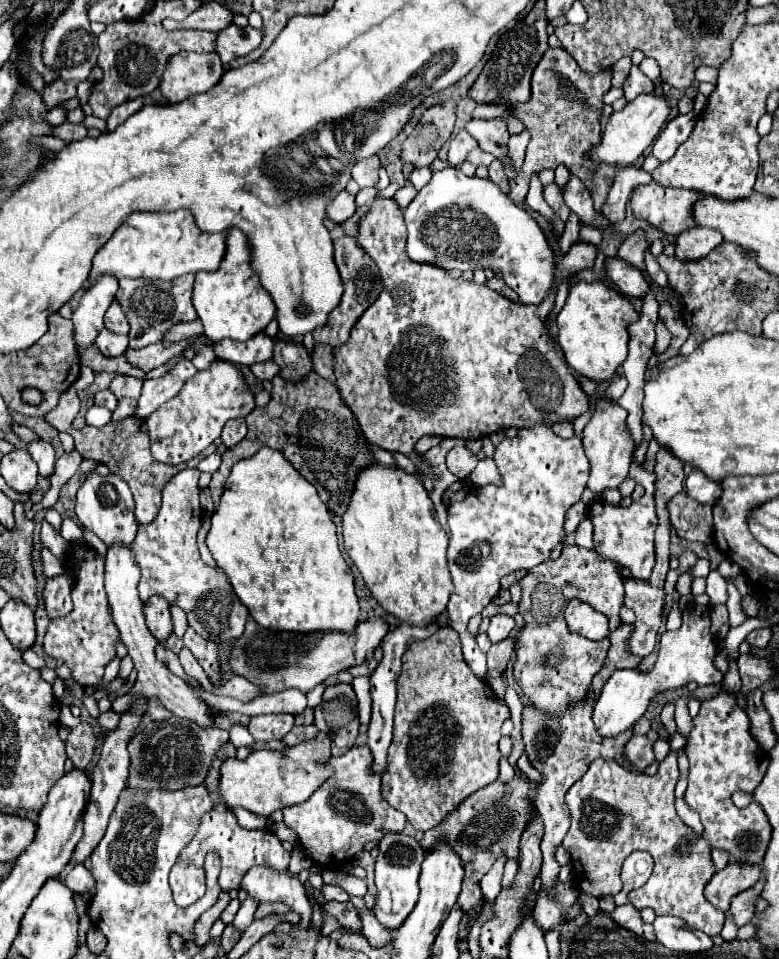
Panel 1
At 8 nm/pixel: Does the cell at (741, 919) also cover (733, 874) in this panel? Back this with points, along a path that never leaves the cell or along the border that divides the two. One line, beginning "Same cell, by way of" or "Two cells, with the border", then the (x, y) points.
Two cells, with the border (725, 912), (728, 911), (732, 899), (738, 893), (753, 887), (761, 879), (761, 876), (764, 875)

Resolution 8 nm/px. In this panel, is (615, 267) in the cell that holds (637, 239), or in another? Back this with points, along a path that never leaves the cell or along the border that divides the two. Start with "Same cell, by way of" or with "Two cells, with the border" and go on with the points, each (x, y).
Two cells, with the border (617, 256), (640, 269), (644, 279), (648, 282), (650, 291)

